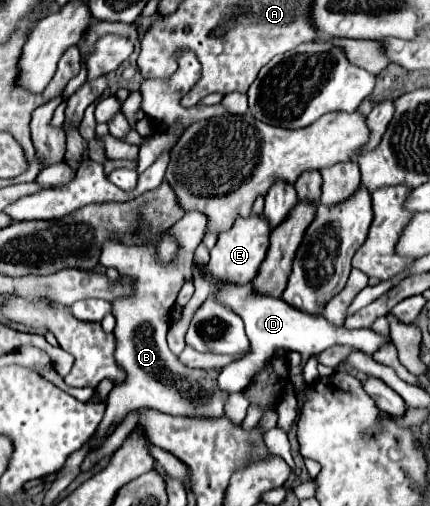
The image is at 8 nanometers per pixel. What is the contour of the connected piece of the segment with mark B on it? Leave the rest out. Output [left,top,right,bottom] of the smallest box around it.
[90,211,226,447]

